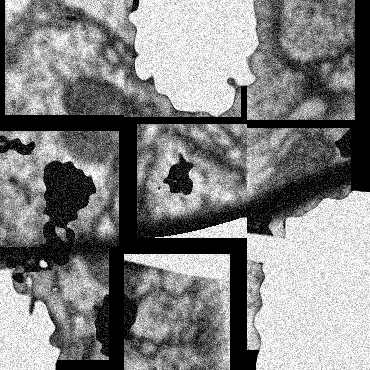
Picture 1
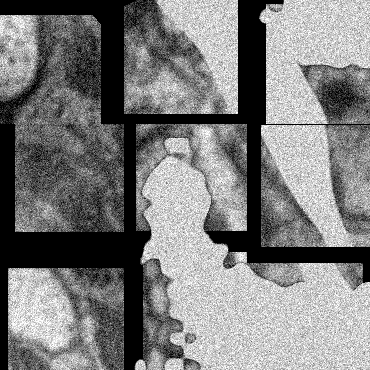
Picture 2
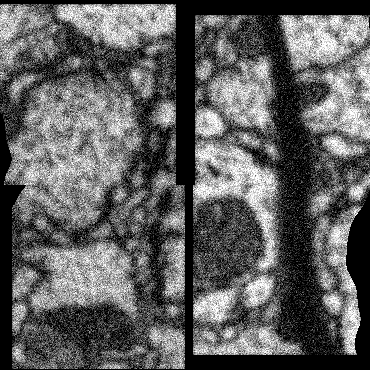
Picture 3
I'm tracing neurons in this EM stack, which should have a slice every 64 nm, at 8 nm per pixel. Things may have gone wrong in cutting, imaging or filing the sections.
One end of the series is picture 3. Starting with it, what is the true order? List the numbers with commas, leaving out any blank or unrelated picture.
3, 2, 1

